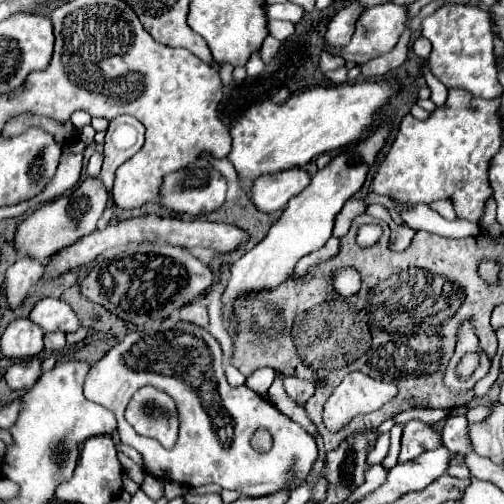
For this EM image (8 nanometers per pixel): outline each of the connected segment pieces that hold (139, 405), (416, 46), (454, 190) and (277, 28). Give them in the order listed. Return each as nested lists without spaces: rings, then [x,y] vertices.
[[[144,386],[144,390],[138,390],[126,412],[138,412],[138,418],[154,420],[154,432],[150,432],[150,422],[144,424],[144,434],[162,438],[160,442],[176,442],[178,436],[178,412],[174,406],[174,400],[166,396],[162,390],[156,390],[152,386]]]
[[[420,36],[420,38],[414,40],[412,50],[416,52],[416,56],[420,56],[420,58],[428,58],[428,54],[430,54],[430,50],[432,50],[432,44],[430,44],[430,40],[426,40],[424,36]]]
[[[450,88],[446,104],[436,108],[428,120],[416,120],[414,116],[406,114],[400,122],[396,140],[392,142],[386,158],[378,166],[378,172],[372,182],[374,192],[380,196],[394,196],[404,204],[418,204],[418,202],[430,204],[434,200],[450,198],[456,206],[458,218],[480,222],[484,202],[490,196],[488,164],[492,156],[496,156],[498,150],[502,148],[500,106],[502,106],[500,98],[484,100],[484,98],[474,98],[470,92],[462,88]]]
[[[270,20],[268,22],[268,32],[278,40],[284,40],[284,37],[288,38],[294,31],[295,25],[291,22],[282,20]]]

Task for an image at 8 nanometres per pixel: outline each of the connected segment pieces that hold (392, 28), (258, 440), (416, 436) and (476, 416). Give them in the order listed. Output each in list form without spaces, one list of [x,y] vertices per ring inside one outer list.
[[[394,2],[366,10],[356,22],[352,42],[338,50],[338,54],[354,64],[364,64],[390,52],[406,30],[408,18],[408,6],[398,6]]]
[[[258,429],[258,432],[254,434],[252,438],[252,447],[254,450],[264,453],[268,452],[273,445],[272,436],[266,429]]]
[[[412,420],[404,426],[402,450],[400,450],[398,462],[414,460],[414,458],[418,458],[418,454],[440,448],[440,446],[444,446],[442,434],[434,426],[422,422],[422,420]]]
[[[476,406],[475,408],[471,408],[466,413],[466,418],[469,423],[476,423],[476,422],[482,422],[482,420],[485,420],[490,415],[490,407],[489,406]]]

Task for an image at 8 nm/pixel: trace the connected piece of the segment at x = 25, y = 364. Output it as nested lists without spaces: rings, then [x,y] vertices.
[[[36,356],[36,358],[28,358],[28,360],[12,364],[6,372],[8,386],[12,390],[22,390],[22,392],[30,390],[42,376],[42,362],[44,362],[44,358]]]

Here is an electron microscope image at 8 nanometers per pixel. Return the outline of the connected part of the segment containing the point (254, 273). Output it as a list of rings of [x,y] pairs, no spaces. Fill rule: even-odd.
[[[388,120],[380,122],[378,130],[370,138],[360,140],[358,144],[352,146],[352,150],[342,152],[324,170],[318,170],[314,174],[312,182],[298,196],[294,196],[288,202],[288,208],[272,224],[266,238],[262,242],[258,242],[250,252],[246,252],[240,260],[236,260],[232,264],[232,278],[230,278],[230,282],[224,290],[224,296],[222,296],[224,320],[230,318],[232,304],[240,294],[276,288],[278,284],[282,284],[292,274],[296,262],[304,254],[324,246],[324,242],[332,236],[332,226],[334,226],[336,214],[342,210],[344,202],[348,198],[352,198],[362,188],[370,164],[374,162],[380,148],[386,144],[388,132],[390,132],[390,122]]]

